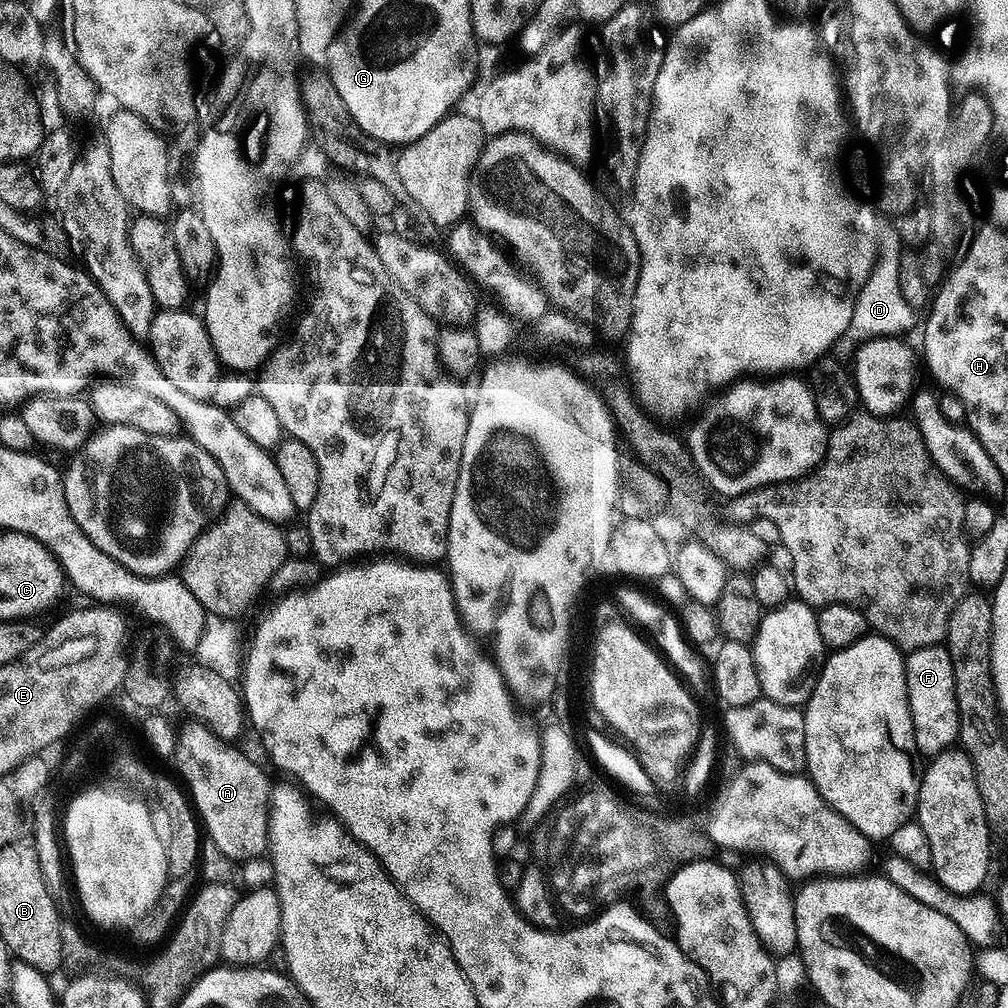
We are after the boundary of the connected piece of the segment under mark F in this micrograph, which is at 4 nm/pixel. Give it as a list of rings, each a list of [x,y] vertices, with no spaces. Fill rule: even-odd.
[[[943,643],[922,646],[905,655],[904,669],[917,753],[924,758],[937,756],[960,739],[958,698],[954,690],[954,666],[950,662],[950,654]]]

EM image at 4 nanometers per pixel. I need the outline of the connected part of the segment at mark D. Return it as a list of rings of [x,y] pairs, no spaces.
[[[874,211],[872,214],[873,235],[875,244],[875,263],[873,264],[868,278],[860,289],[857,289],[853,297],[850,324],[845,332],[845,341],[859,344],[878,338],[880,336],[897,337],[904,334],[916,322],[915,309],[911,308],[902,298],[899,288],[898,268],[899,258],[904,251],[900,232],[897,224],[885,213]]]

